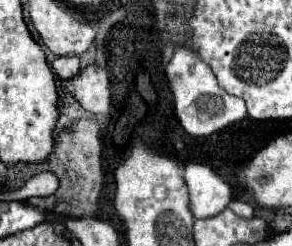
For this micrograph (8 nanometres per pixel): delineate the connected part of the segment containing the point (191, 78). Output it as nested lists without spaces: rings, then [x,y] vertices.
[[[186,44],[176,46],[176,52],[166,66],[166,76],[170,82],[172,94],[174,94],[176,116],[180,120],[182,128],[186,130],[186,134],[190,134],[194,138],[210,136],[210,134],[222,130],[224,126],[240,122],[248,116],[242,98],[228,96],[228,92],[224,92],[218,86],[218,80],[216,80],[212,68],[202,58],[198,58],[198,54]]]

